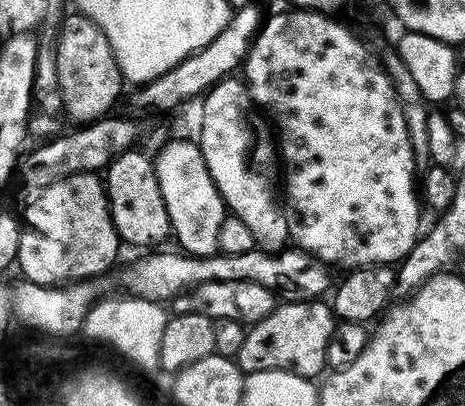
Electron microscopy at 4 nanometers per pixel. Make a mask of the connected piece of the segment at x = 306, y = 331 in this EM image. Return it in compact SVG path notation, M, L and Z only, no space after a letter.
M324 300L278 304L266 317L246 328L243 347L239 347L235 358L237 366L246 375L278 369L300 377L320 378L327 369L327 343L331 343L334 328L335 314Z

